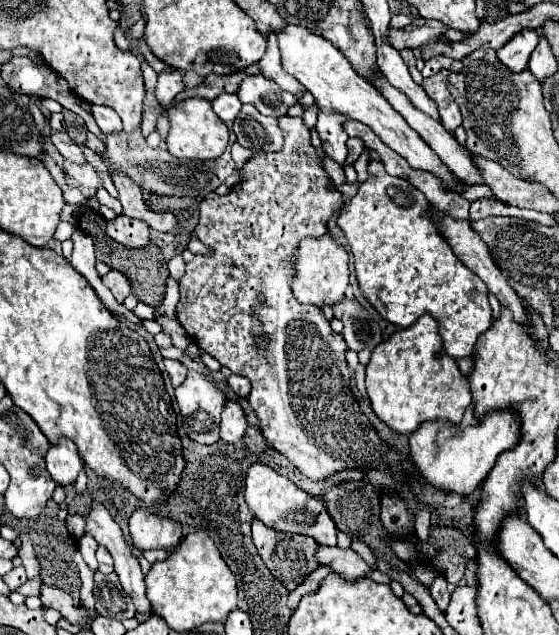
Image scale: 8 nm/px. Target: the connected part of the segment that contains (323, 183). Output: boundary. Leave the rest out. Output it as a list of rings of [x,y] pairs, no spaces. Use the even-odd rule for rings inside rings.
[[[285,115],[285,117],[279,117],[279,127],[281,127],[281,131],[283,131],[283,135],[285,135],[285,145],[283,145],[281,151],[277,151],[277,153],[255,153],[255,155],[243,165],[243,179],[241,179],[241,183],[237,183],[237,185],[235,185],[227,195],[223,195],[223,197],[217,195],[217,193],[209,193],[209,195],[205,197],[205,201],[201,203],[201,215],[199,215],[199,223],[197,223],[197,227],[195,227],[195,235],[197,235],[197,239],[199,239],[203,245],[211,247],[213,253],[211,253],[211,255],[195,255],[193,261],[187,263],[185,275],[183,275],[183,279],[179,281],[181,301],[179,301],[179,305],[177,305],[177,319],[179,319],[179,323],[185,327],[187,335],[189,335],[193,341],[197,341],[197,345],[199,345],[203,351],[207,351],[211,357],[215,357],[215,359],[221,363],[221,367],[227,367],[231,373],[245,375],[245,377],[251,381],[249,401],[251,401],[251,407],[255,409],[255,413],[257,413],[257,417],[259,417],[261,433],[263,433],[265,441],[269,443],[269,447],[273,447],[277,453],[281,453],[285,459],[289,459],[305,477],[309,477],[309,479],[313,479],[313,481],[323,481],[323,479],[327,479],[327,477],[331,477],[331,475],[335,475],[335,473],[339,473],[339,471],[343,471],[343,469],[361,469],[363,475],[365,475],[365,479],[371,481],[373,487],[377,487],[379,491],[385,491],[385,499],[381,499],[381,523],[383,523],[383,527],[385,527],[389,533],[393,533],[393,535],[407,535],[407,533],[413,533],[413,529],[415,529],[415,527],[413,527],[415,513],[419,511],[419,507],[427,507],[429,511],[437,511],[437,515],[439,515],[441,519],[451,519],[457,529],[463,529],[463,527],[465,527],[465,529],[471,533],[469,539],[471,539],[471,543],[473,543],[473,515],[475,515],[475,505],[471,505],[467,497],[461,497],[461,495],[449,493],[449,491],[439,491],[439,489],[435,489],[433,485],[429,485],[429,483],[417,473],[413,461],[411,461],[407,455],[401,455],[395,447],[391,447],[387,441],[383,441],[383,439],[377,435],[377,429],[375,429],[375,427],[371,425],[371,421],[363,415],[363,411],[359,409],[359,403],[355,401],[355,395],[353,395],[353,391],[351,391],[351,383],[349,383],[351,373],[349,373],[349,365],[347,365],[347,361],[345,361],[347,345],[345,345],[343,337],[337,335],[337,333],[333,333],[329,321],[325,319],[325,315],[323,315],[323,311],[321,311],[319,307],[301,305],[301,303],[297,303],[297,299],[293,299],[293,293],[291,293],[291,287],[289,287],[289,283],[291,283],[291,279],[289,279],[289,269],[285,267],[285,257],[291,257],[289,253],[293,253],[293,251],[297,249],[297,245],[299,245],[299,241],[301,241],[303,237],[309,237],[309,235],[311,235],[311,237],[317,237],[317,235],[321,235],[321,233],[325,231],[325,225],[323,225],[323,223],[327,223],[327,221],[331,219],[331,215],[333,215],[337,209],[343,207],[343,197],[341,197],[339,191],[329,189],[331,179],[329,179],[329,175],[325,173],[325,169],[321,167],[321,159],[325,157],[325,153],[323,153],[321,149],[315,149],[315,147],[311,145],[309,129],[305,127],[303,119],[301,119],[301,117],[289,117],[289,115]],[[411,481],[417,485],[417,489],[411,487]],[[397,485],[407,487],[407,489],[411,491],[411,495],[415,497],[417,505],[409,505],[409,503],[401,497]]]

